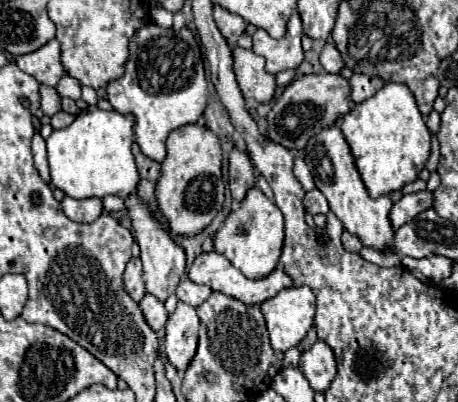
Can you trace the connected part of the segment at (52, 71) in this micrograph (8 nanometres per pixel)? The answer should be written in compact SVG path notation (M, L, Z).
M48 41L40 49L16 57L16 65L24 73L32 75L38 83L56 87L56 83L64 75L64 69L60 65L60 43Z

